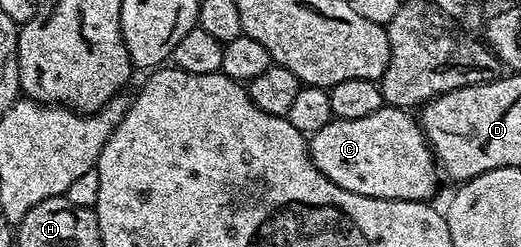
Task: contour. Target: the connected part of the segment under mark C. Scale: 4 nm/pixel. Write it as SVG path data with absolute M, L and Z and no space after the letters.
M383 105L376 112L372 112L372 116L364 116L364 120L340 120L334 118L328 124L324 124L324 128L320 128L320 132L309 135L308 145L310 148L310 158L316 164L316 168L320 168L320 172L324 172L324 176L328 176L330 182L336 183L340 188L344 188L348 192L356 192L360 196L368 196L369 198L383 198L384 200L392 200L393 202L425 202L433 199L433 194L438 190L438 174L440 178L440 166L436 161L436 156L430 148L429 142L426 140L426 134L423 133L419 119L414 118L409 109L401 106Z

